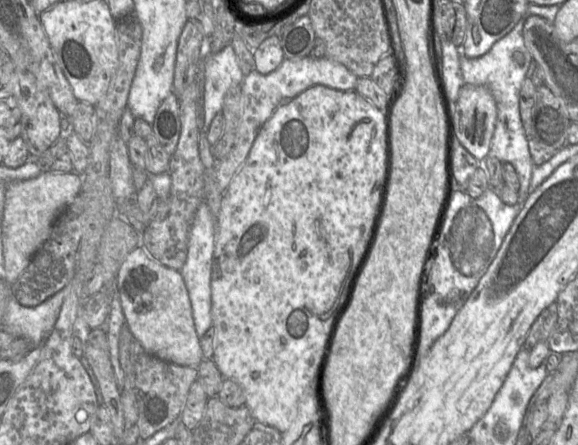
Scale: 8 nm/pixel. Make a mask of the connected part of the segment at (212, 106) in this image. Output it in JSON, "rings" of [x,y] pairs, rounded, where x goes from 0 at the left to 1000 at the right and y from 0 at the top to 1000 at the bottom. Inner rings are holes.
{"rings":[[[400,99],[381,117],[355,130],[353,137],[353,204],[351,249],[356,303],[367,270],[375,254],[384,252],[386,229],[393,207],[417,193],[424,171],[413,151],[407,115]]]}

